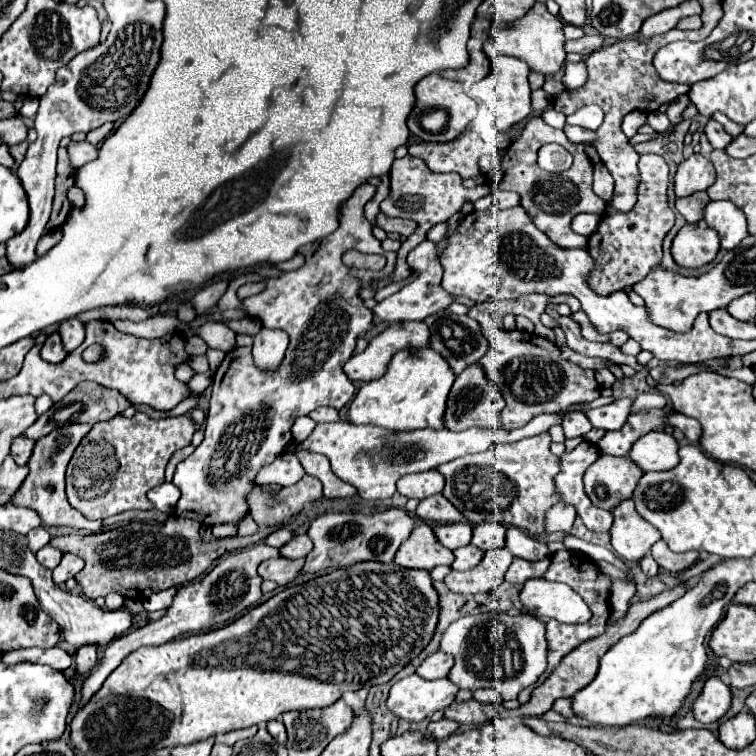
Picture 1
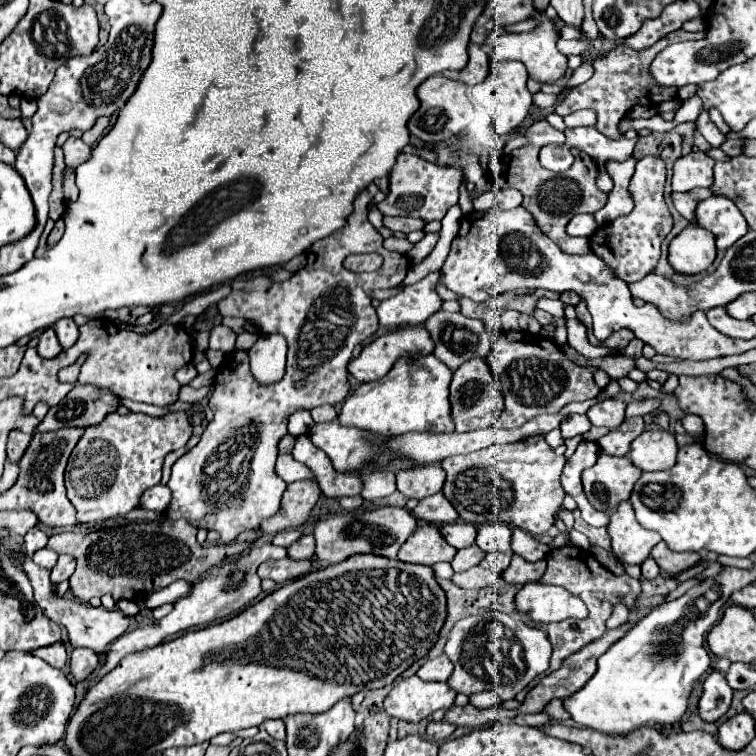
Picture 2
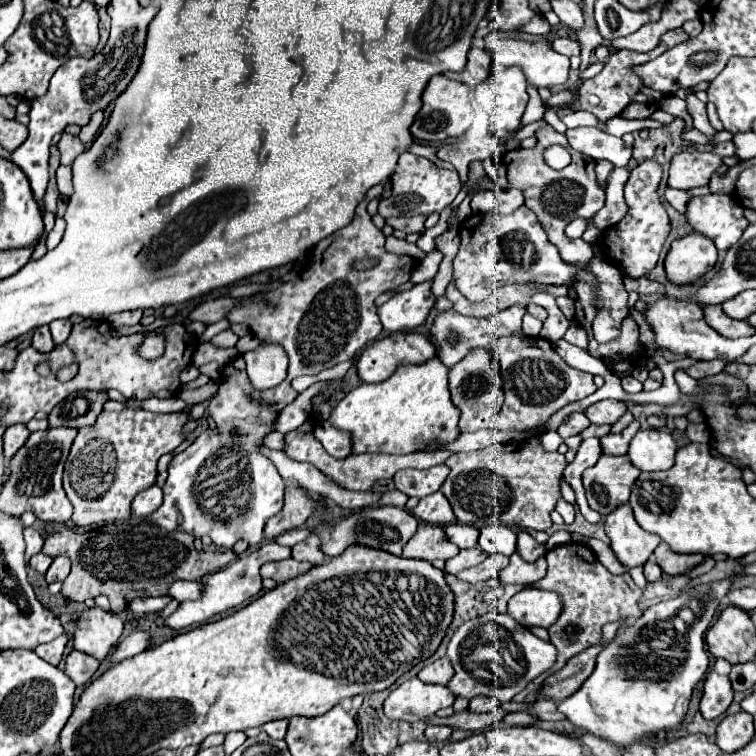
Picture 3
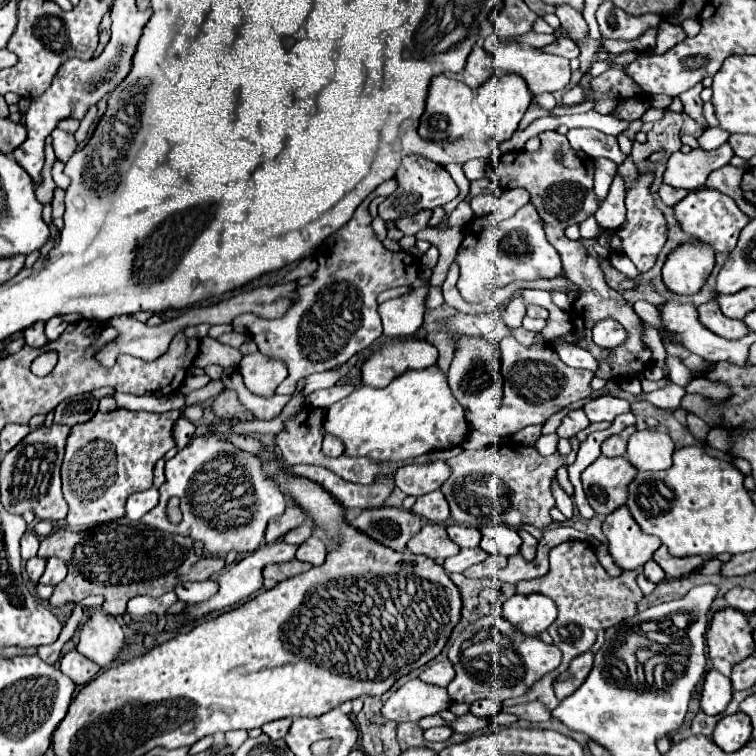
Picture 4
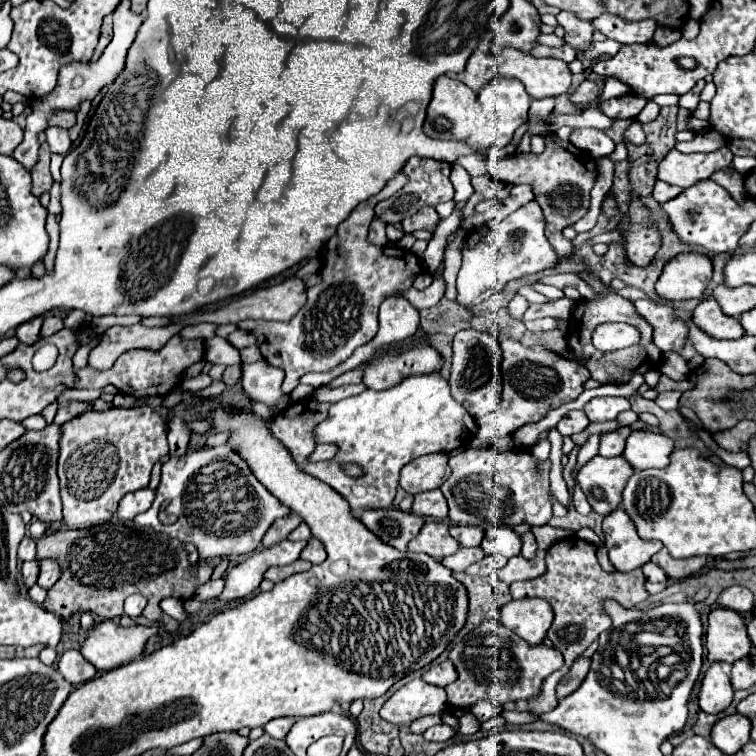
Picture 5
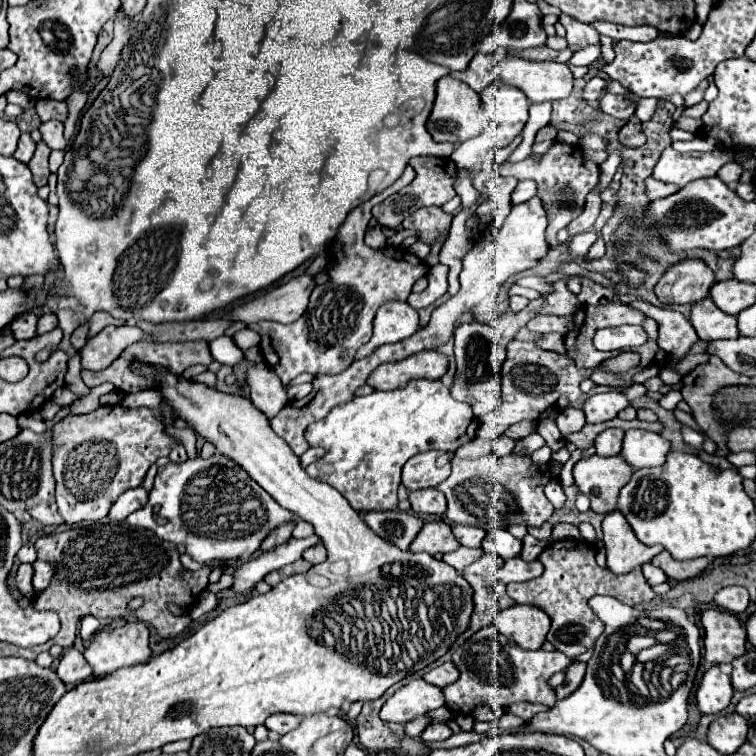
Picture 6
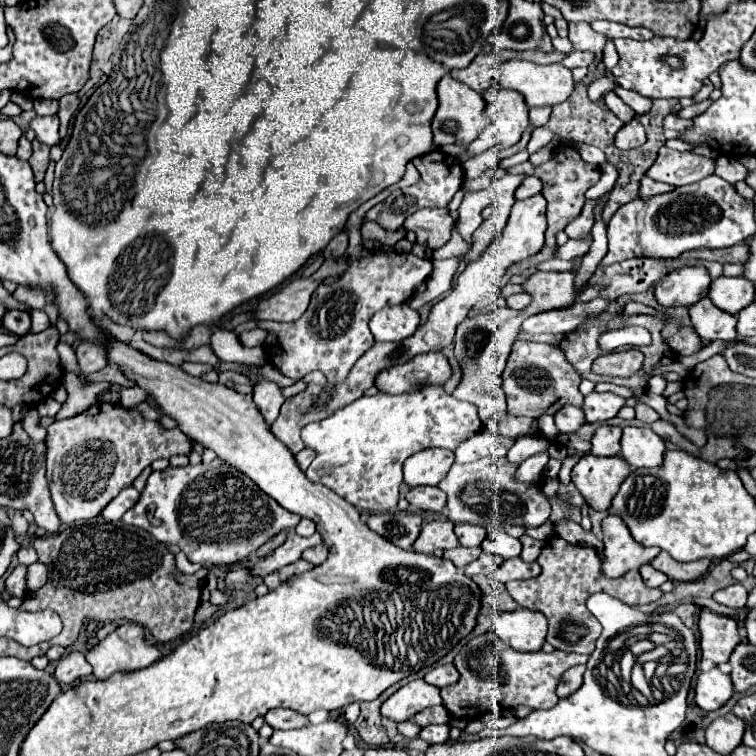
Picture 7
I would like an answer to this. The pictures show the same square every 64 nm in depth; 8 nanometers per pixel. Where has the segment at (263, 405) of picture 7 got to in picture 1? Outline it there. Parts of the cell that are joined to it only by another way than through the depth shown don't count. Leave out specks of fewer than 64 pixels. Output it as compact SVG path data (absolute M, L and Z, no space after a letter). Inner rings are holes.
M262 328L254 336L254 346L252 346L254 364L260 370L276 372L276 368L280 368L280 364L284 360L286 348L288 348L288 334L286 332Z

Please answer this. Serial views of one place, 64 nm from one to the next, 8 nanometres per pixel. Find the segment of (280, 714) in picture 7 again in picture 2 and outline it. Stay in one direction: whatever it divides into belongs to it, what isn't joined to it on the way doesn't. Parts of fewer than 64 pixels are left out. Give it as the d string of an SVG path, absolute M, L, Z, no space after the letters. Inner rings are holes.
M266 720L264 722L264 730L276 738L276 740L284 740L286 738L286 728L284 728L284 720Z

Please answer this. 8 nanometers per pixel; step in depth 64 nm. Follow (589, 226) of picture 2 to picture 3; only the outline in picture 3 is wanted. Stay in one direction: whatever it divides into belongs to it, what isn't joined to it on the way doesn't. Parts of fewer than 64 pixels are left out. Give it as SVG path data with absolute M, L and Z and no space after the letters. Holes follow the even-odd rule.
M584 218L572 220L572 222L566 226L566 236L568 236L568 238L580 238L580 236L582 236L582 232L584 232L586 222L588 222L588 220L584 220Z

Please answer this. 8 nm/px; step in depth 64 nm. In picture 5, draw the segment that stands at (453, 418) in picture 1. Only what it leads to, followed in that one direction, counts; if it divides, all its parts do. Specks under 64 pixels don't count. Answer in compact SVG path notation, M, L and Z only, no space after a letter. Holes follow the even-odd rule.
M466 328L454 336L454 358L452 358L452 374L450 374L450 390L452 396L466 406L466 410L478 420L490 412L494 412L500 404L502 382L500 382L500 362L502 348L496 336L490 332Z

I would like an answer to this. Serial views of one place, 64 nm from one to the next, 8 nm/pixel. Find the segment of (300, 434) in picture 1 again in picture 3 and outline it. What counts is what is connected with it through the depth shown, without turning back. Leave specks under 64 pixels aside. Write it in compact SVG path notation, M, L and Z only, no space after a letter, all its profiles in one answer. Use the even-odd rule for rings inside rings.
M314 382L308 390L300 392L298 398L296 398L294 402L290 402L290 406L284 408L284 410L280 412L280 416L274 420L274 430L276 430L276 432L282 432L282 434L286 434L286 432L290 432L290 430L296 430L296 428L310 416L310 412L312 412L310 398L312 398L314 394L318 394L320 390L324 390L328 384L330 384L330 382Z

